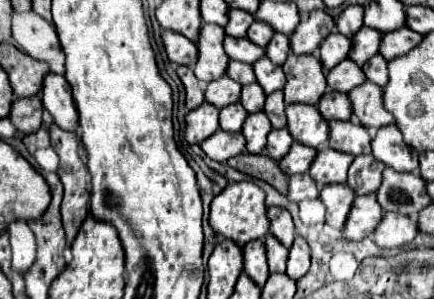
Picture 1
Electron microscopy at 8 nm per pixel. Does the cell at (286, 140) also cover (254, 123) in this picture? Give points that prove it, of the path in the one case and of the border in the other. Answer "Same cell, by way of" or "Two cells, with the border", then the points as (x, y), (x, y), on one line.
Two cells, with the border (265, 152), (267, 138), (270, 134), (270, 131), (272, 131), (273, 128)

